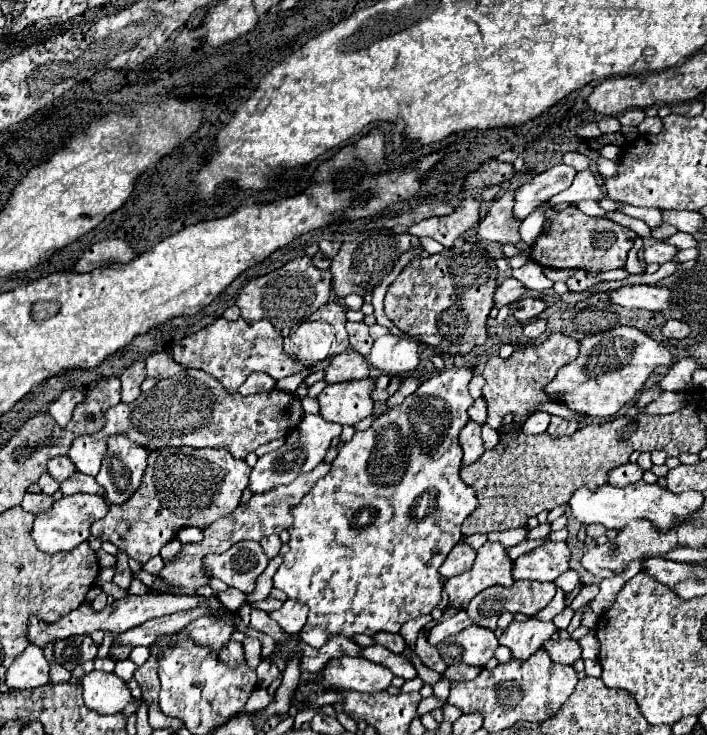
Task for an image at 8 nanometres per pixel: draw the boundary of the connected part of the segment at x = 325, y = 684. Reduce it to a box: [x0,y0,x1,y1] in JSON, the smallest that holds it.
[296,656,394,696]

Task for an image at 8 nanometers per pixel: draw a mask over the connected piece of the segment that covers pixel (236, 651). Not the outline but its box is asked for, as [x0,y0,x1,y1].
[220,640,246,668]

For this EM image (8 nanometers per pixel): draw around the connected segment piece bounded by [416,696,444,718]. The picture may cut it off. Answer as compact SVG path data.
M430 696L430 698L426 698L426 700L422 700L422 702L418 704L418 714L416 714L416 716L420 718L420 716L424 716L426 712L432 712L434 708L442 708L442 706L444 706L442 700L436 700L434 696Z

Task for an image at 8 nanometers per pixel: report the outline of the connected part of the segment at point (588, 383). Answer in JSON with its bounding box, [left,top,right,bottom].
[544,326,672,418]

